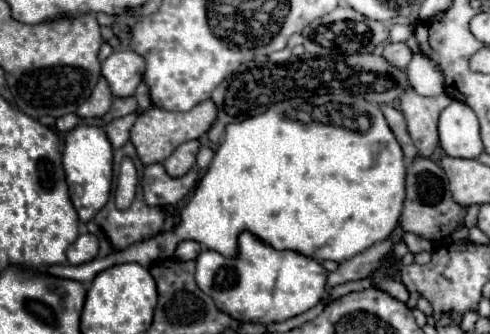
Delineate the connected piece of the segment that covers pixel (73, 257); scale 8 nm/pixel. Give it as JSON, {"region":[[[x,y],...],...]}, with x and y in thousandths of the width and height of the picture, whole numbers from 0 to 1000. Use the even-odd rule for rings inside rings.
{"region":[[[165,701],[137,749],[137,778],[141,790],[157,796],[157,790],[169,790],[169,784],[182,784],[198,766],[198,707],[190,701]]]}

